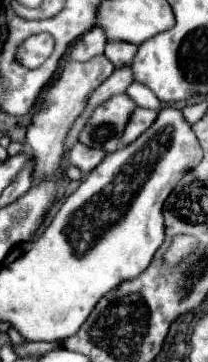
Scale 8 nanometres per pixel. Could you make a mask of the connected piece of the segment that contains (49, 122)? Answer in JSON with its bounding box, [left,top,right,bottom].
[26,56,114,184]

